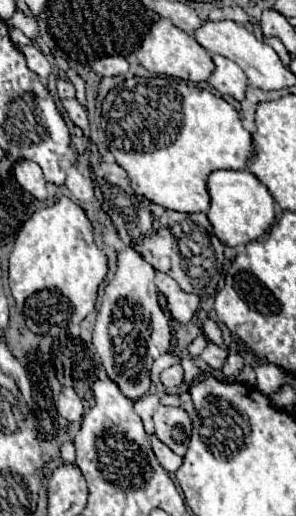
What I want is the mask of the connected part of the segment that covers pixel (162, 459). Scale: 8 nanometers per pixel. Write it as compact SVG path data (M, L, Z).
M154 434L150 436L150 444L152 444L152 450L154 450L158 462L162 464L162 468L166 468L170 474L176 474L176 470L182 466L182 458L176 456L168 446L164 446Z

